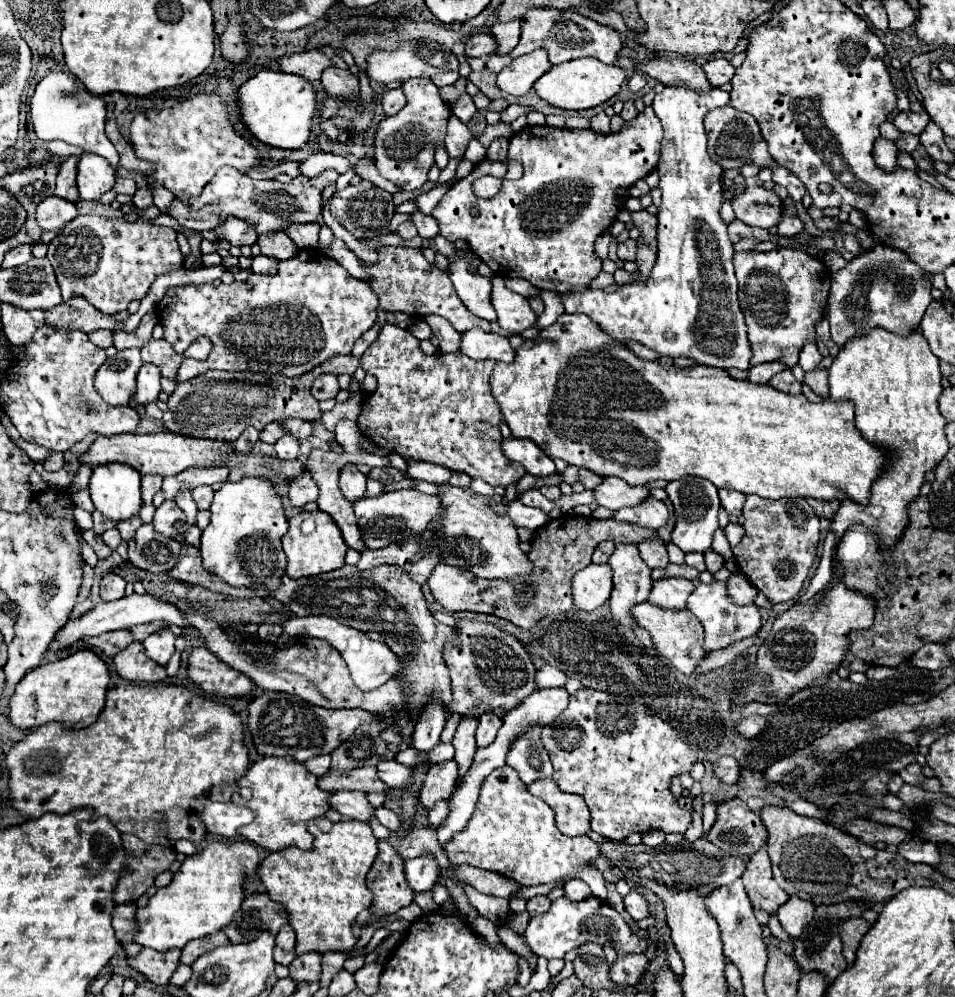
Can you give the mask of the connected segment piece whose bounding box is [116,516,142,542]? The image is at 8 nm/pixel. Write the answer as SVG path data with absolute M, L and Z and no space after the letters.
M134 516L134 520L130 520L130 522L116 524L116 528L120 530L120 534L122 534L122 540L124 540L124 542L130 542L130 540L134 538L134 532L136 532L140 526L142 526L142 520L140 520L138 516Z

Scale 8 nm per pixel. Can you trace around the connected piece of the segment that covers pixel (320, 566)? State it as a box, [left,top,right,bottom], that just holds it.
[282,510,348,578]

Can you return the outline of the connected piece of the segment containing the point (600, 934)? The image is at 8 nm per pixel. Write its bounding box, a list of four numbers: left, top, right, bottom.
[524,896,646,960]

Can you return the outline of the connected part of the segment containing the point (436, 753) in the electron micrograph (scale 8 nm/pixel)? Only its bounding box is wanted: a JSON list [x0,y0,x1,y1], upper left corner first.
[426,742,454,764]

